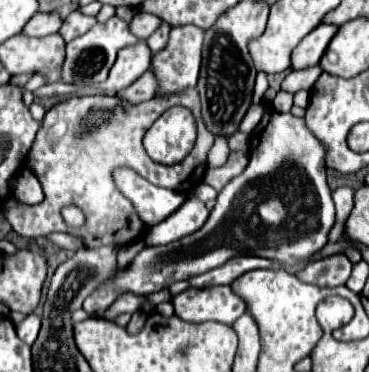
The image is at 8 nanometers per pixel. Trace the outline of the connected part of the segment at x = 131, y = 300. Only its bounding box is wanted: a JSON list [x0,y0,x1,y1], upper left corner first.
[103,296,153,322]

